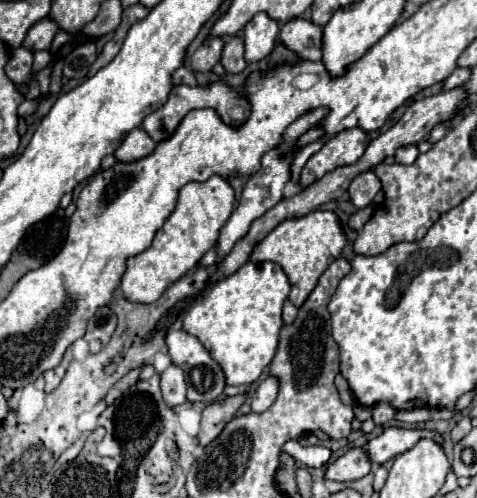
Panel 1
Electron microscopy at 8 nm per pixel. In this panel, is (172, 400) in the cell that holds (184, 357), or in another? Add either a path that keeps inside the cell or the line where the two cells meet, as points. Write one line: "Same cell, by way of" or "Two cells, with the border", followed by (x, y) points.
Two cells, with the border (172, 363), (177, 364), (184, 371), (185, 381), (187, 384), (187, 400)

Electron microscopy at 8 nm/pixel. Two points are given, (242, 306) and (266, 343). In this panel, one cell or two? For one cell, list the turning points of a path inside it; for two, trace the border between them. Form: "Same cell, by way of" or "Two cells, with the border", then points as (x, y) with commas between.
Same cell, by way of (241, 332)

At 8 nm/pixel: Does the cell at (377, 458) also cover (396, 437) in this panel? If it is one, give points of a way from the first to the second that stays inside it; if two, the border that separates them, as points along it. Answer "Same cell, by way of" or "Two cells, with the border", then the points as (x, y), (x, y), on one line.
Same cell, by way of (384, 454)

